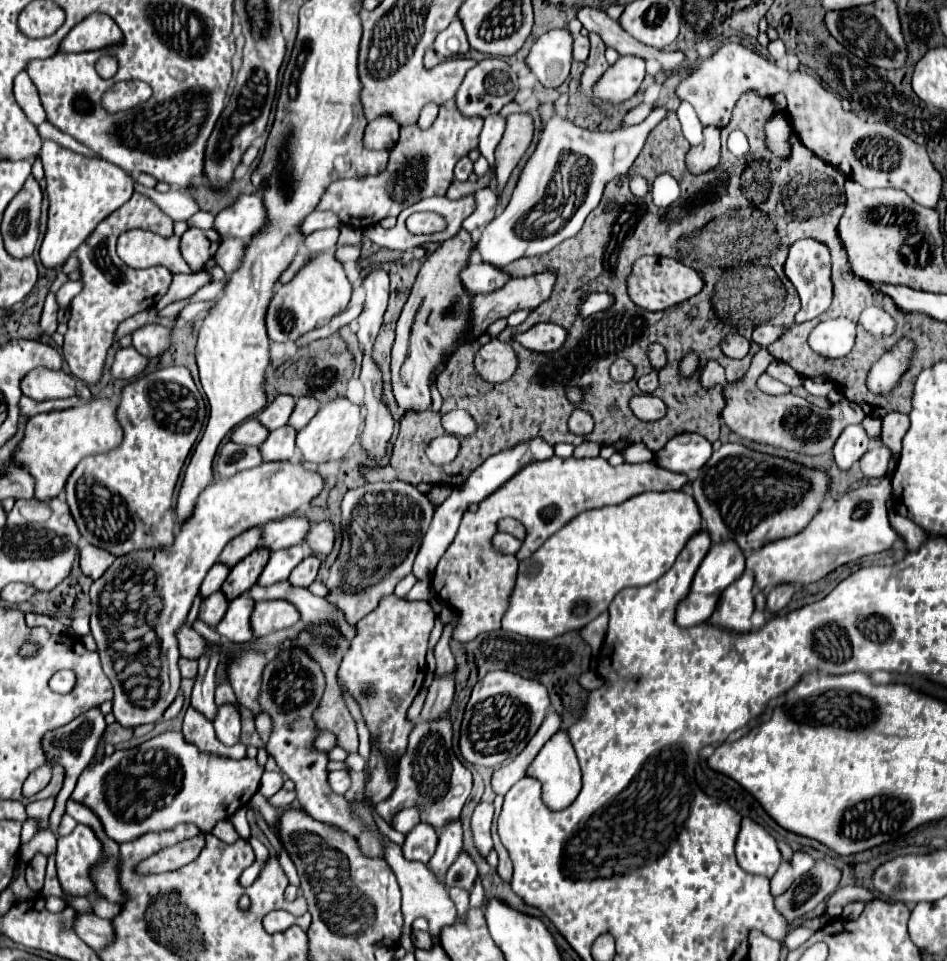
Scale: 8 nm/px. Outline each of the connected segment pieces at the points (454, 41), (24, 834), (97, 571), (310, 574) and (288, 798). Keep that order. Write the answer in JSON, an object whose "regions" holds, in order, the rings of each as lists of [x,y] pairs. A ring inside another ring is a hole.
{"regions":[[[[455,18],[443,32],[437,34],[437,40],[433,44],[439,58],[451,58],[451,56],[463,56],[469,52],[469,42],[465,28],[459,18]]],[[[27,818],[25,822],[22,824],[22,830],[21,830],[21,844],[27,843],[31,838],[36,834],[37,830],[37,824],[35,824],[35,820],[33,818]]],[[[83,546],[81,548],[81,556],[79,556],[79,564],[81,564],[81,570],[85,576],[89,578],[101,578],[107,568],[115,562],[115,556],[107,550],[101,550],[97,546]]],[[[317,556],[305,558],[301,564],[295,566],[295,570],[293,570],[291,576],[289,576],[289,582],[291,582],[293,586],[303,586],[303,588],[311,586],[311,584],[315,582],[315,578],[317,578],[319,566],[321,566],[321,560],[319,560]]],[[[279,790],[273,798],[269,798],[269,802],[271,802],[275,808],[289,806],[293,800],[295,800],[295,790]]]]}

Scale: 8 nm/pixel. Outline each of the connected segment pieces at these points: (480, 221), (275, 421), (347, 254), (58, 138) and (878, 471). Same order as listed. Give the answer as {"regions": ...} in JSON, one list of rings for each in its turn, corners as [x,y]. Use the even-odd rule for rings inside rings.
{"regions":[[[[491,188],[477,190],[473,196],[475,196],[475,210],[467,220],[463,220],[463,228],[467,232],[477,232],[485,222],[495,218],[495,210],[497,210],[497,198]]],[[[279,394],[269,406],[265,406],[259,412],[257,418],[259,418],[259,422],[263,422],[263,426],[267,430],[277,430],[287,424],[293,408],[295,408],[295,398],[289,394]]],[[[344,246],[336,251],[336,258],[341,264],[347,264],[347,262],[357,262],[360,258],[360,249],[353,246]]],[[[43,122],[43,124],[37,128],[37,132],[39,132],[39,136],[41,136],[43,142],[45,142],[45,140],[51,140],[51,142],[63,146],[63,148],[73,150],[73,152],[79,152],[79,154],[85,154],[85,156],[95,156],[91,150],[87,150],[87,146],[83,146],[83,144],[79,144],[75,138],[71,138],[71,136],[67,136],[67,134],[63,134],[63,132],[59,132],[59,130],[57,130],[55,126],[51,126],[49,122]]],[[[885,444],[873,446],[861,456],[859,468],[865,478],[883,478],[889,458],[891,458],[891,450]]]]}

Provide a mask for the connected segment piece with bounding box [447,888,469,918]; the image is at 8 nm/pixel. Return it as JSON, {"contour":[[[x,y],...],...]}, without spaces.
{"contour":[[[447,888],[447,892],[449,892],[449,898],[455,902],[455,906],[457,906],[457,914],[463,918],[465,914],[465,910],[469,908],[469,894],[467,894],[467,890],[463,892],[461,888]]]}

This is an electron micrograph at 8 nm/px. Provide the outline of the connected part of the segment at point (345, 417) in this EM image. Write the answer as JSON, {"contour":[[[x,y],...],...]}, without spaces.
{"contour":[[[335,398],[331,402],[327,402],[325,406],[321,406],[321,410],[313,416],[313,420],[299,430],[299,438],[297,438],[297,448],[301,450],[305,462],[327,462],[327,460],[337,460],[341,458],[353,442],[357,442],[359,434],[361,434],[361,408],[357,404],[353,404],[347,398]]]}

